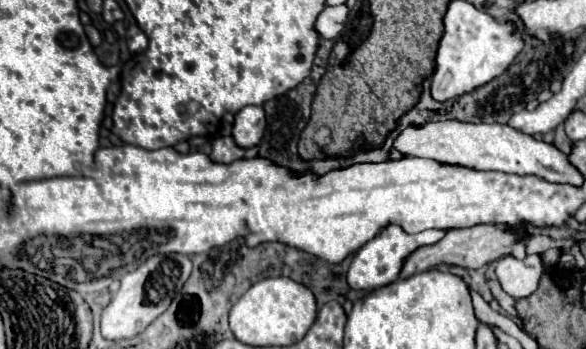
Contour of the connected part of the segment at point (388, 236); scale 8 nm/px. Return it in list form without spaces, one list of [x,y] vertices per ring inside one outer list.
[[[397,225],[385,227],[373,241],[363,245],[357,251],[357,255],[353,257],[349,273],[347,273],[349,287],[351,289],[361,289],[361,291],[373,291],[373,289],[379,289],[379,287],[385,287],[389,283],[393,283],[399,277],[399,271],[401,271],[401,265],[403,265],[405,257],[409,253],[413,253],[413,249],[417,249],[421,245],[433,245],[443,235],[445,235],[445,231],[437,231],[437,229],[429,229],[429,231],[423,231],[423,233],[417,233],[417,235],[407,235]]]

